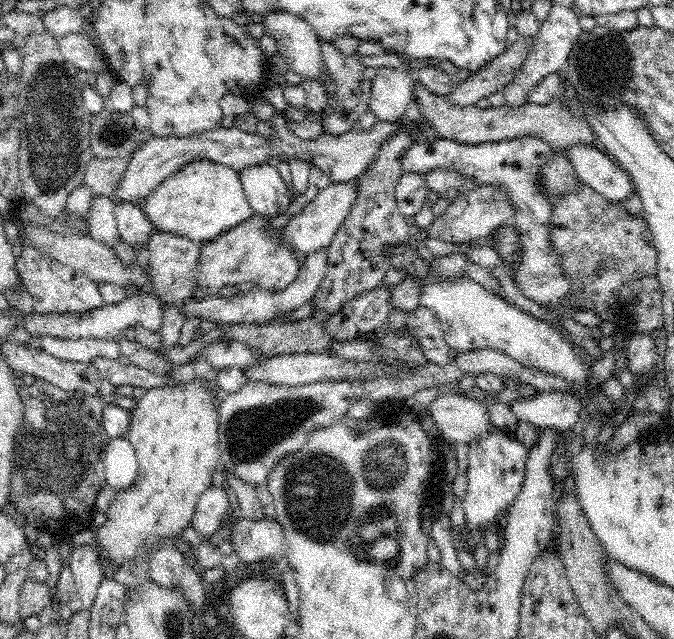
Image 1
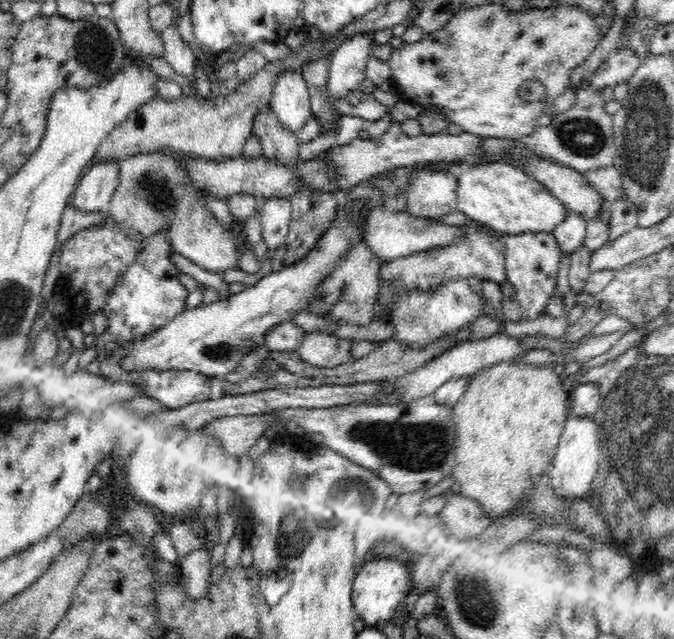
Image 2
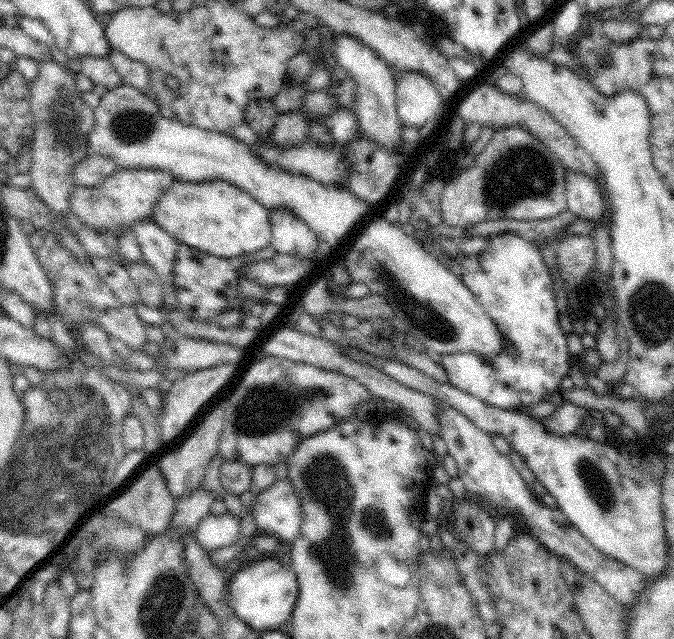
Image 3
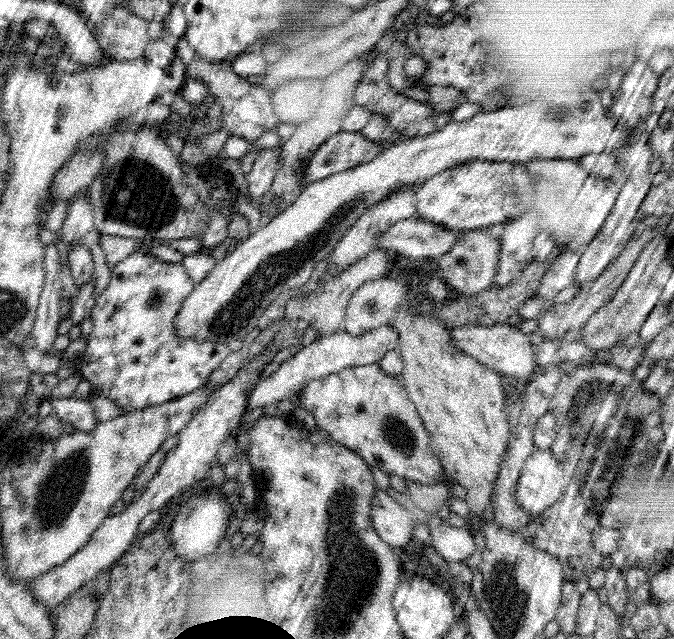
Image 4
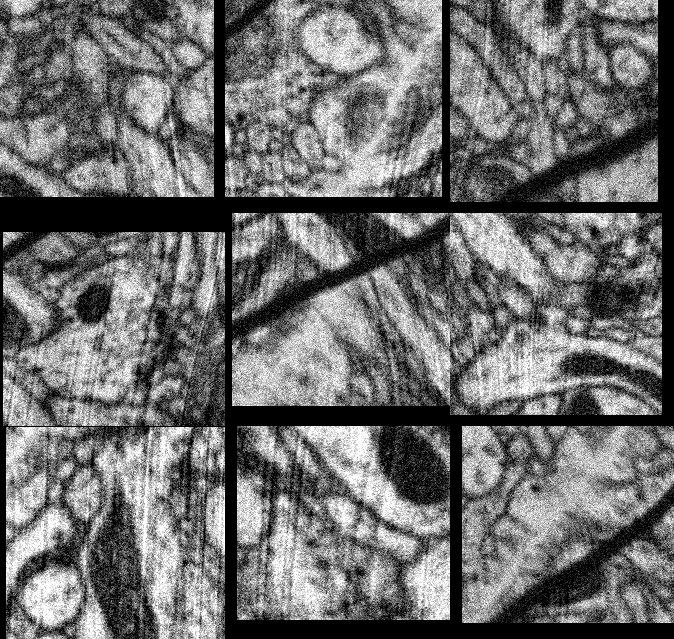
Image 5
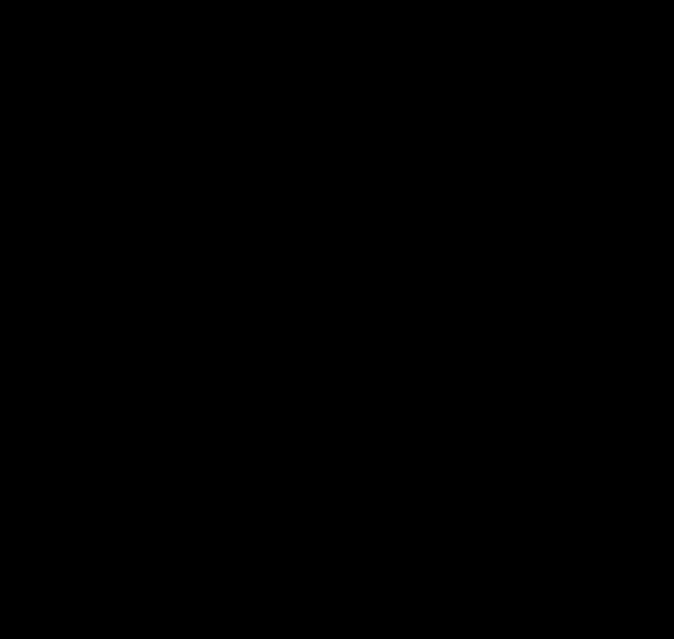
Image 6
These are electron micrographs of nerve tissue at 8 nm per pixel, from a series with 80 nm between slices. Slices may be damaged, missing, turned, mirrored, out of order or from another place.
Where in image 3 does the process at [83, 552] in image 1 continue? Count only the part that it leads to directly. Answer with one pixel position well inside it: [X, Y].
[57, 605]

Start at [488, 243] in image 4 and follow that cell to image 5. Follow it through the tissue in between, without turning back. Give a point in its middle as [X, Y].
[629, 67]

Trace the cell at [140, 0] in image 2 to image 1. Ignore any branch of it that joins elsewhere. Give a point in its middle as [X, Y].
[551, 49]

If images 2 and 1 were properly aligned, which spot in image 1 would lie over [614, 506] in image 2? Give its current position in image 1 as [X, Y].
[96, 505]

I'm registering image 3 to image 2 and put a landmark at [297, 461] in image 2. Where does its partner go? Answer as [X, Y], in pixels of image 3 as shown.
[380, 430]

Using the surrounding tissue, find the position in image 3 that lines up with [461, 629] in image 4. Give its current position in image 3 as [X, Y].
[223, 620]

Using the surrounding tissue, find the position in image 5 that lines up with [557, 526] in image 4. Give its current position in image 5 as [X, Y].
[313, 77]

